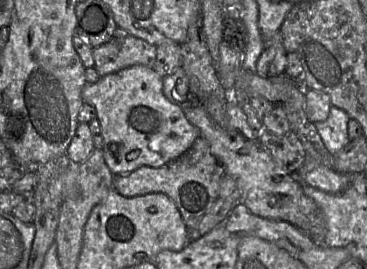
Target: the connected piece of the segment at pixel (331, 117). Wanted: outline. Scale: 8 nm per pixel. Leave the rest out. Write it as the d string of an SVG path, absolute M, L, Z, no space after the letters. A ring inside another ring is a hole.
M332 105L327 119L314 123L326 149L333 155L350 141L348 136L349 119L350 116L346 111Z

